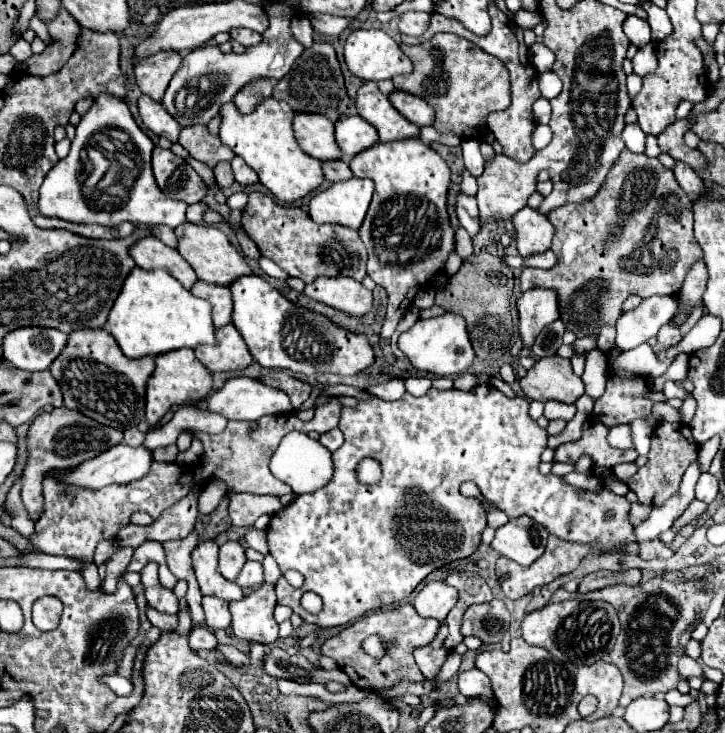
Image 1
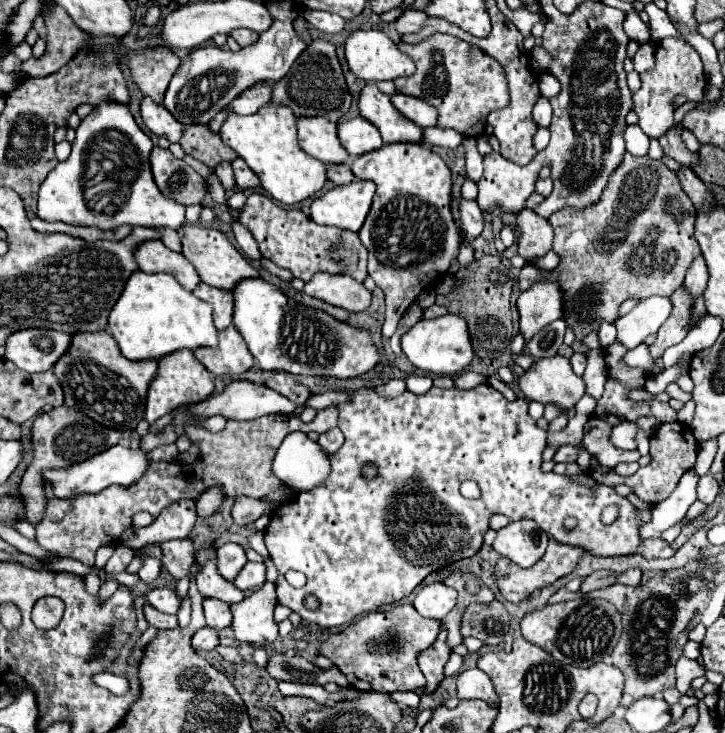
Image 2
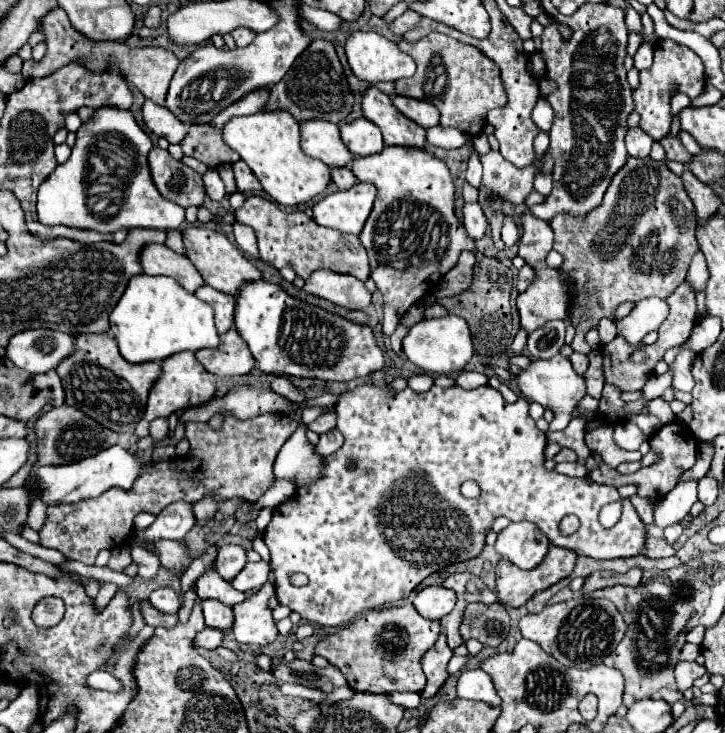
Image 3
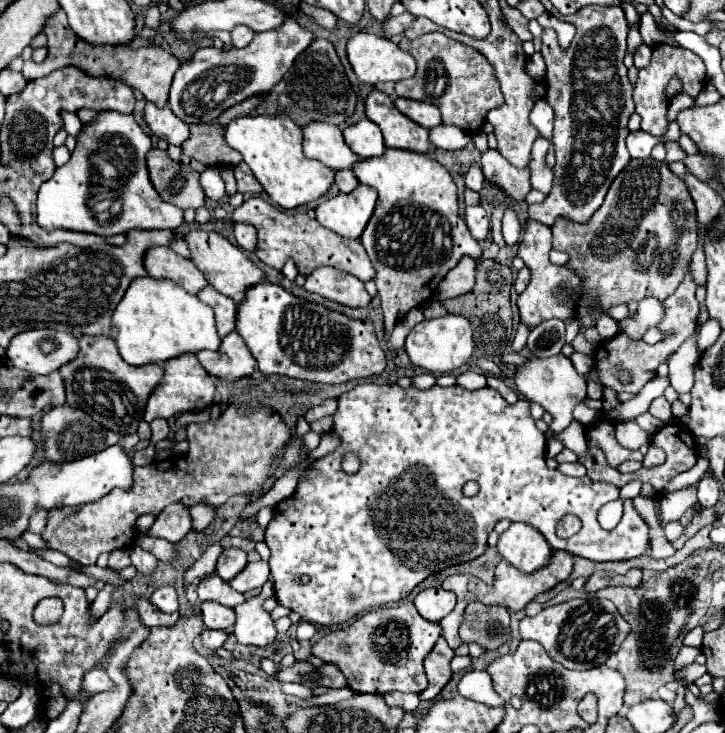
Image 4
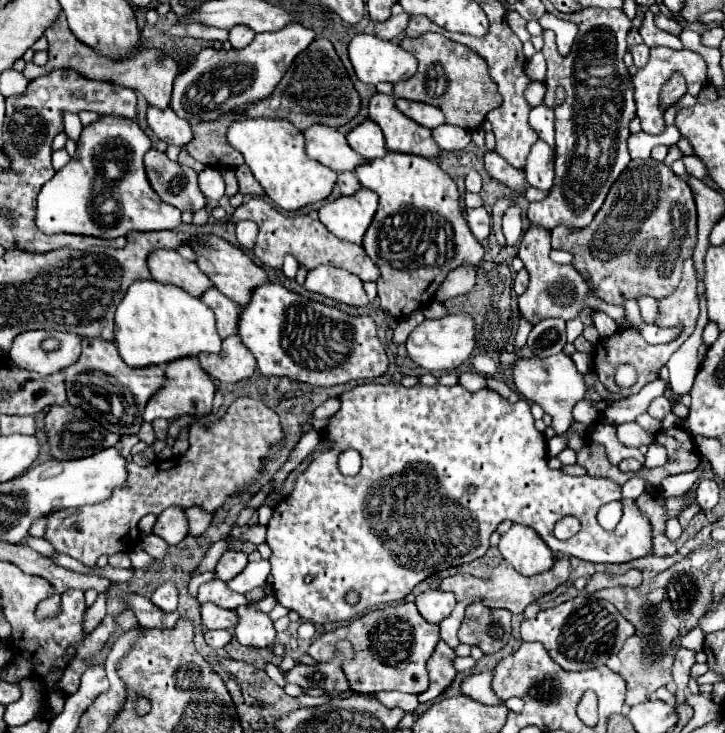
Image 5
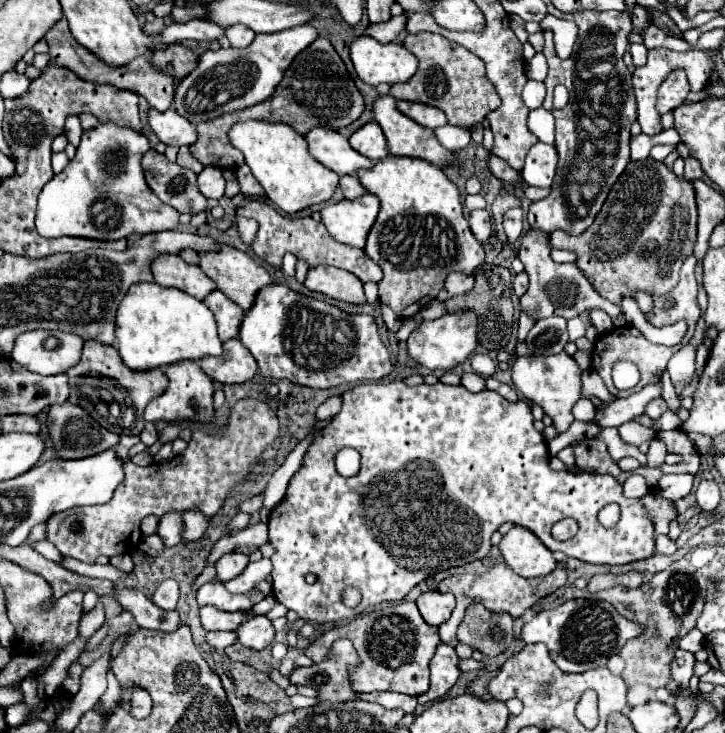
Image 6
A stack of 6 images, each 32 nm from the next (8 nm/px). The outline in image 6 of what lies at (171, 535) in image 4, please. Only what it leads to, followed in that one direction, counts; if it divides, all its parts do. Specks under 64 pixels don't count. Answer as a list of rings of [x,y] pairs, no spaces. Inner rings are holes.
[[[168,512],[166,516],[160,518],[160,526],[158,526],[158,536],[162,538],[164,546],[176,546],[180,542],[182,534],[182,516],[178,512]]]

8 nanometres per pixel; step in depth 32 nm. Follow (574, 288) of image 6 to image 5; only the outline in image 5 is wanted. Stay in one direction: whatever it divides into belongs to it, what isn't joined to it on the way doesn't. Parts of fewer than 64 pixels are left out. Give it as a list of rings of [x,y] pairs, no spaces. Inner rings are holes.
[[[530,226],[526,234],[520,240],[518,258],[524,262],[524,268],[530,274],[530,284],[526,292],[518,298],[520,314],[530,320],[532,324],[544,320],[544,318],[576,318],[582,310],[602,310],[614,320],[624,320],[626,312],[622,306],[608,304],[604,300],[598,300],[598,296],[592,292],[588,282],[578,274],[578,270],[572,264],[556,264],[550,260],[550,232],[544,228]]]

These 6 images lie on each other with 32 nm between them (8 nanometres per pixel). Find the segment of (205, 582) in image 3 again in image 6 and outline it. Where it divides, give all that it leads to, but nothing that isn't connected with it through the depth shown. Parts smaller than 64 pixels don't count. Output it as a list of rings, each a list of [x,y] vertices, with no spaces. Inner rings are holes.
[[[222,584],[200,586],[198,604],[200,606],[214,606],[224,612],[248,612],[254,606],[246,594],[230,594]]]

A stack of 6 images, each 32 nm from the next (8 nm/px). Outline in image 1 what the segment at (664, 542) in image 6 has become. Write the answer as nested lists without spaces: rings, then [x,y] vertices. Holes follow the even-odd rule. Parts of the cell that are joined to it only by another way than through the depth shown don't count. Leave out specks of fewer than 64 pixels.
[[[648,540],[640,544],[640,556],[644,560],[652,560],[652,558],[670,558],[674,552],[662,542],[662,540]]]

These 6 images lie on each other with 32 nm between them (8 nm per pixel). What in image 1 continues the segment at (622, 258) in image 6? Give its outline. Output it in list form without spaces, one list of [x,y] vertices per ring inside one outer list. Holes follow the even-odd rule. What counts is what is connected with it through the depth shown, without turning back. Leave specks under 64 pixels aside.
[[[624,150],[594,200],[560,206],[552,210],[548,218],[556,230],[552,250],[558,256],[558,264],[550,270],[522,268],[520,288],[522,292],[536,286],[554,288],[560,298],[560,320],[578,338],[598,334],[604,324],[614,326],[622,314],[622,302],[632,294],[642,298],[654,294],[676,294],[682,288],[690,266],[702,258],[702,250],[692,232],[692,200],[676,182],[674,172],[662,166],[658,158],[648,158],[646,154],[634,154],[630,150]]]

